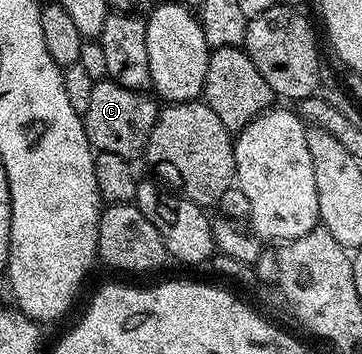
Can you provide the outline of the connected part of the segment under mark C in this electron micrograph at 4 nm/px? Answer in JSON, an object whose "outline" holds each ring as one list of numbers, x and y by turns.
{"outline":[[110,80,96,81,93,96,89,96,89,108,81,115,92,151,116,154,128,160,135,160,138,154,140,157,146,151,160,109,160,103,150,93,130,90]]}

